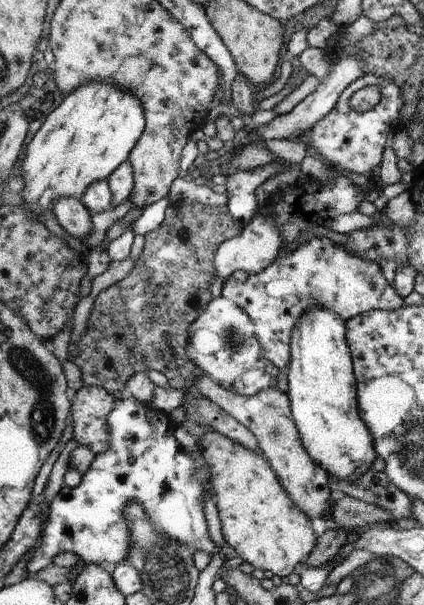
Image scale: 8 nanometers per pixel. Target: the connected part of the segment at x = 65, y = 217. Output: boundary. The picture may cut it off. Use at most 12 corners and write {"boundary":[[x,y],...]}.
{"boundary":[[58,197],[52,213],[66,232],[83,240],[92,213],[76,197]]}

